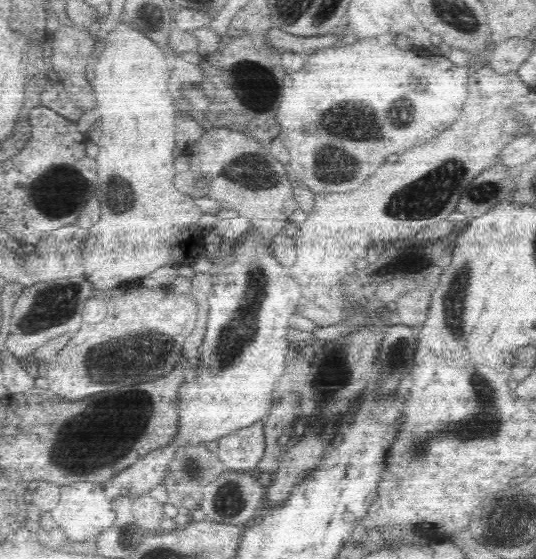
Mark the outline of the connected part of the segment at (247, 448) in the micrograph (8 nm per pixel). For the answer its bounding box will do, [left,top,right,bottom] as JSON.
[217,422,265,471]

